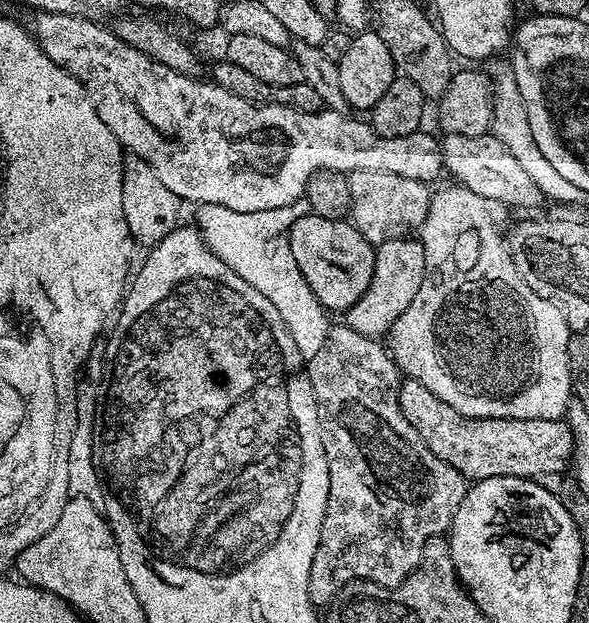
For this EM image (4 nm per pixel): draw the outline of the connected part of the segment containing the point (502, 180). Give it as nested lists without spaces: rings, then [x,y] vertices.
[[[492,134],[485,136],[444,135],[441,140],[443,149],[443,166],[448,173],[459,179],[458,183],[468,188],[473,194],[481,194],[481,198],[495,200],[500,206],[507,204],[511,208],[535,208],[544,203],[543,191],[526,173],[525,167],[517,157]]]

